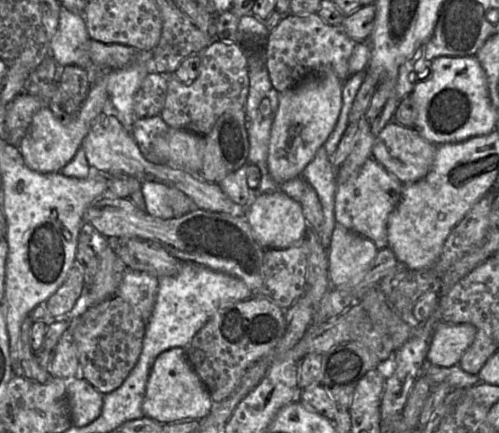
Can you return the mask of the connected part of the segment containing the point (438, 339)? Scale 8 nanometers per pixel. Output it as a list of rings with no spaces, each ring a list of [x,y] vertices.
[[[441,323],[434,332],[426,363],[438,367],[458,365],[461,356],[472,344],[476,328],[469,323]]]

